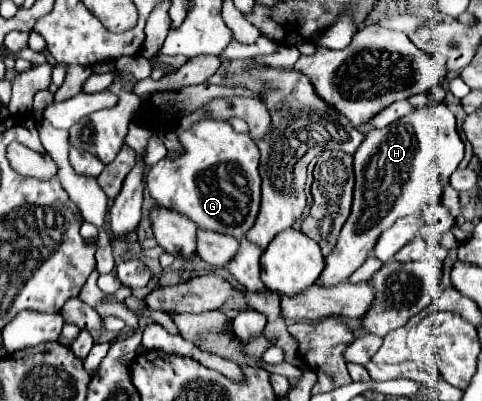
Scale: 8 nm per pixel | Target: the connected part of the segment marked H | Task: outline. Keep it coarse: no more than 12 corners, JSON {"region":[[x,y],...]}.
{"region":[[429,100],[367,132],[353,210],[317,284],[345,282],[397,218],[443,190],[463,156]]}

